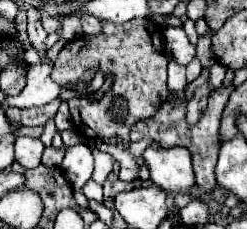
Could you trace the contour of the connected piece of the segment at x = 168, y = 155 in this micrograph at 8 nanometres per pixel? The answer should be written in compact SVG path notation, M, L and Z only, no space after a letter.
M151 143L143 153L143 161L149 169L151 183L155 183L157 187L169 193L187 193L195 187L195 173L187 149L165 149Z

